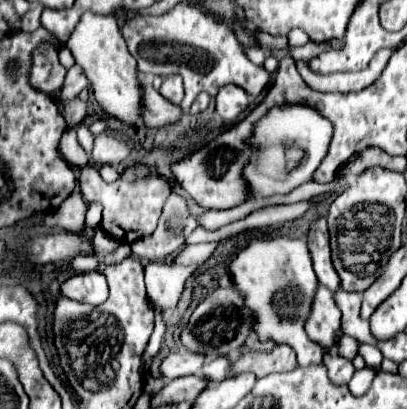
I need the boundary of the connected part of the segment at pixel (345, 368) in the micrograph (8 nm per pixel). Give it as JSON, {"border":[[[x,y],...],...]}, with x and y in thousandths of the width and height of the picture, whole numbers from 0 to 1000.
{"border":[[[796,868],[796,892],[806,902],[811,932],[830,941],[855,941],[865,917],[870,917],[870,892],[860,878],[835,873],[835,868]]]}

